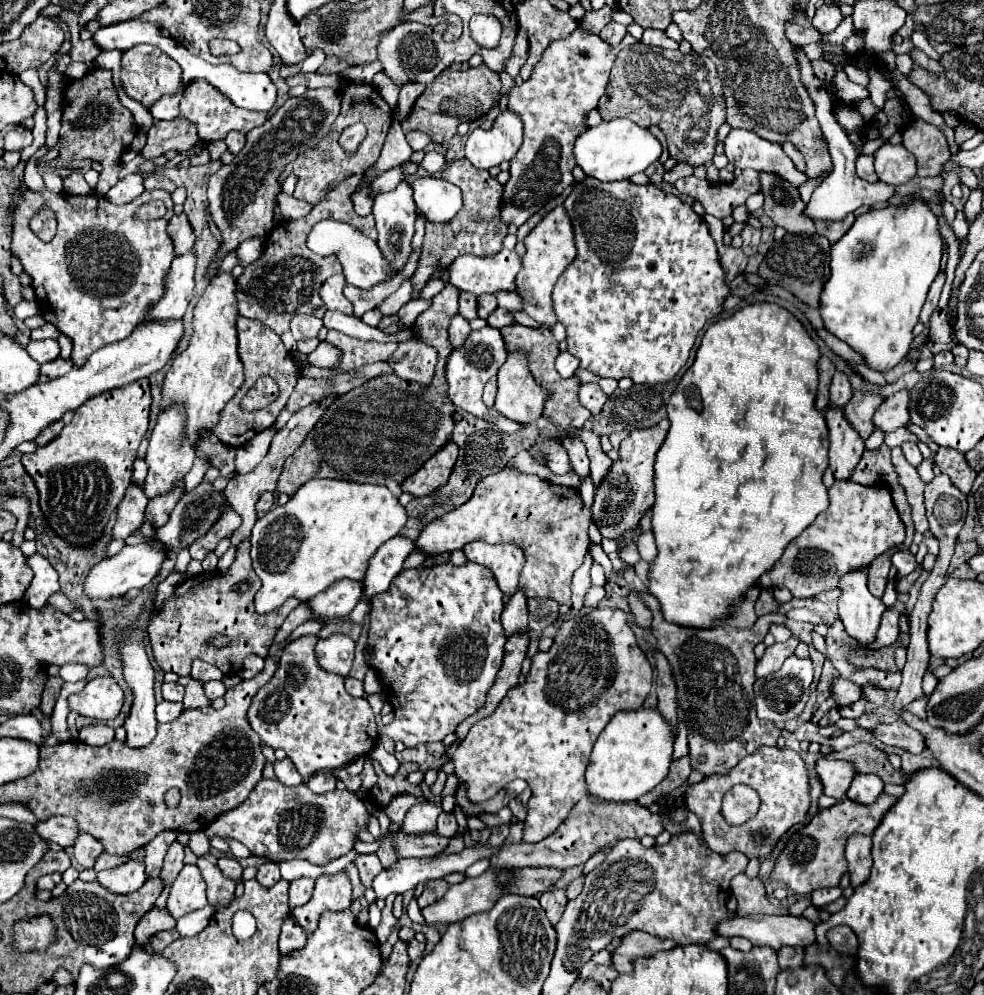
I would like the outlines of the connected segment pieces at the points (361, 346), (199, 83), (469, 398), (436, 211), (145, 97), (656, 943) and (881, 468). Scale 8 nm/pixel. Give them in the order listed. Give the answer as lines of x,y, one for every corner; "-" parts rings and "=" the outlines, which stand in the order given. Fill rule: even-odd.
329,331
327,337
329,343
337,345
343,351
343,359
341,365
337,369
341,371
353,371
359,369
363,365
369,363
377,363
377,361
385,361
393,355
393,351
397,349
397,343
375,343
375,341
359,341
353,339
349,335
343,335
339,331
=
197,79
191,81
185,89
185,97
181,99
181,115
197,125
199,137
203,141
213,141
213,139
225,139
225,135
233,129
249,133
253,127
259,127
267,121
267,113
263,111
247,111
231,103
217,87
213,87
207,79
=
487,325
481,331
473,331
467,337
467,343
463,345
463,349
455,349
447,363
445,375
447,375
447,383
449,383
449,399
455,403
455,407
459,407
465,413
471,413
479,419
503,417
497,409
485,406
482,395
485,383
493,375
497,375
497,371
505,363
505,359
507,359
507,351
505,351
505,341
503,341
503,335
499,329
=
417,177
413,183
417,209
431,221
451,221
461,209
461,191
441,177
=
135,45
121,57
121,85
131,99
143,103
145,107
151,107
151,103
163,95
173,95
183,85
181,67
167,53
159,51
153,45
=
631,931
621,937
621,943
617,945
617,949
611,955
611,965
619,973
627,973
627,971
631,971
633,959
649,957
661,949
673,949
673,947
675,947
675,943
671,943
671,941
655,939
643,931
=
881,445
879,449
875,451
865,451
861,461
857,463
857,467
853,469
853,475
851,475
853,481
857,483
887,483
893,491
893,499
895,499
895,507
899,511
899,517
901,521
905,523
906,537
901,547
909,547
913,543
913,537
915,535
915,527
913,519
911,519
911,507
907,503
907,495
905,495
905,489
901,487
899,483
899,477
895,473
895,467
891,463
891,449
887,445

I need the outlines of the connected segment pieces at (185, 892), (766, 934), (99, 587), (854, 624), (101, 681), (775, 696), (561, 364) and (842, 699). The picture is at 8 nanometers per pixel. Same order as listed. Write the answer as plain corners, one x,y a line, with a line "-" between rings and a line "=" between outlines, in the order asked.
185,865
177,879
173,881
169,899
167,899
167,909
169,913
179,919
191,911
203,909
207,905
207,887
201,877
201,871
197,865
=
749,915
727,919
727,923
719,929
725,937
747,937
753,945
769,945
779,949
781,945
799,945
807,947
815,943
815,927
817,923
805,917
793,915
=
143,543
125,545
117,555
105,557
89,571
83,583
85,595
91,599
113,599
113,597
123,597
131,589
143,589
145,585
151,583
151,579
155,579
163,561
165,561
165,555
163,551
159,551
159,547
143,547
=
867,569
851,571
839,583
843,595
839,599
839,617
857,643
871,645
877,637
881,617
885,613
885,603
873,597
867,589
=
95,677
83,687
83,691
69,695
69,709
95,721
117,717
121,707
123,691
113,677
=
791,655
783,667
767,677
761,677
755,681
755,707
757,707
757,717
767,719
773,723
783,723
787,719
797,717
807,699
809,699
809,685
813,681
813,665
811,659
799,659
797,655
=
565,351
557,357
557,371
561,377
573,377
577,367
579,367
579,359
575,359
571,353
=
837,679
837,683
833,685
829,697
837,703
837,707
847,707
847,705
853,705
855,701
861,699
861,687
851,683
851,681

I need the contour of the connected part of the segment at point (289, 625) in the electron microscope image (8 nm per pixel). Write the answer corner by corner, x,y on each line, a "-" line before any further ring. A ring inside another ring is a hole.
301,603
299,607
295,607
295,609
287,615
285,623
281,625
281,629
279,629
277,635
275,635
275,641
277,641
277,643
285,641
299,625
303,625
303,623
309,621
309,619
313,619
313,611
311,611
309,603

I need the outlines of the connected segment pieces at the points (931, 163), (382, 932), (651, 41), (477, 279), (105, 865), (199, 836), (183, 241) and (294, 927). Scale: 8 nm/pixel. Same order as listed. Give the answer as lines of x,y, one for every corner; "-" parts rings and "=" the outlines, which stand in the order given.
911,115
911,121
903,127
901,135
903,145
917,159
917,177
937,177
943,173
943,165
951,159
951,151
949,141
939,127
=
389,895
389,897
385,899
383,921
378,925
377,929
374,929
374,933
380,944
387,941
398,923
398,919
393,917
393,901
395,901
395,895
=
645,29
643,37
641,37
641,43
647,43
647,45
655,45
655,47
665,47
665,49
677,49
679,43
669,39
665,35
665,31
659,31
659,29
=
501,249
497,255
459,255
449,265
449,283
473,295
495,293
499,289
513,291
521,257
515,251
=
101,853
97,859
95,859
95,871
103,871
103,869
111,869
111,867
115,867
115,865
119,865
119,863
125,863
127,859
119,859
117,855
113,857
113,855
107,855
107,853
=
204,831
191,832
189,838
188,847
198,857
208,854
210,848
210,842
206,837
=
185,213
175,215
167,227
171,231
171,239
175,243
175,253
183,255
195,245
195,231
=
289,913
287,919
283,921
283,931
281,931
281,939
279,939
281,955
291,953
291,951
303,947
305,941
307,941
307,933
303,931
303,927
299,927
295,917

